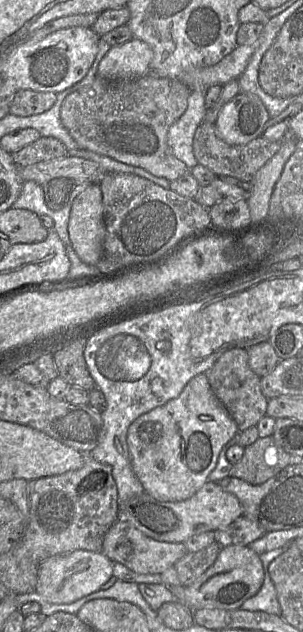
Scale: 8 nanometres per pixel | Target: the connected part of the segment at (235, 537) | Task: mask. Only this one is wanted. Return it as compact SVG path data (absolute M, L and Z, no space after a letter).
M241 516L228 527L219 529L214 533L215 543L218 543L221 547L226 547L230 545L249 546L252 542L261 538L265 531L255 522Z

